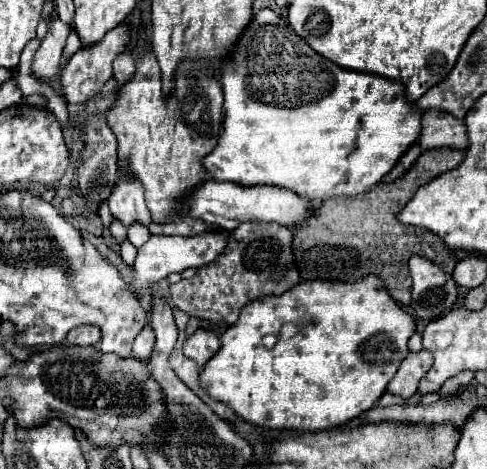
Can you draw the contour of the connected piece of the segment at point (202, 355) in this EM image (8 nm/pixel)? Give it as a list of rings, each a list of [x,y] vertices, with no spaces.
[[[196,330],[184,342],[184,356],[192,358],[202,368],[218,352],[218,348],[220,348],[220,340],[216,334],[206,330]]]

